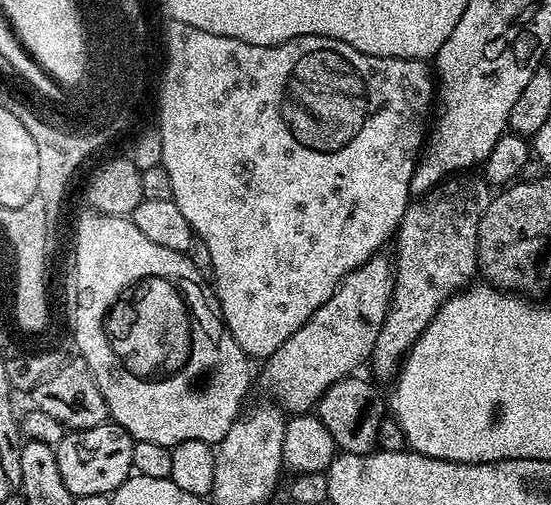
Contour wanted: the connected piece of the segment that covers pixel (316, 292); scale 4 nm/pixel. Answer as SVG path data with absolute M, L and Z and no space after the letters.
M171 20L170 26L166 29L166 70L162 73L162 90L158 93L158 121L156 127L162 136L164 151L162 152L162 166L167 169L169 178L172 181L172 200L179 207L180 212L188 223L193 232L204 241L208 247L208 252L212 255L212 268L214 270L214 280L212 288L218 292L218 305L222 308L220 313L221 320L224 322L224 328L236 339L236 343L246 353L247 358L265 359L271 357L278 348L287 341L328 299L338 290L342 280L352 271L356 271L363 265L367 259L375 256L378 249L386 240L393 238L398 231L398 225L402 222L402 216L407 205L412 200L410 184L414 174L414 166L419 160L420 154L424 148L424 138L427 136L426 116L430 113L430 77L432 81L432 69L430 69L425 60L415 59L412 57L377 57L356 51L356 47L348 47L348 43L337 41L331 37L297 37L291 41L285 41L279 45L253 45L244 43L240 39L232 39L224 35L216 35L212 31L200 31L200 27L192 27L188 23L180 23Z

